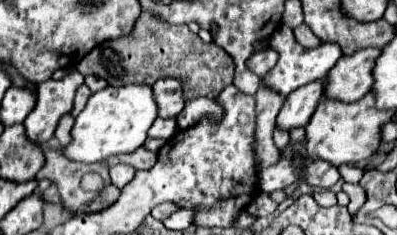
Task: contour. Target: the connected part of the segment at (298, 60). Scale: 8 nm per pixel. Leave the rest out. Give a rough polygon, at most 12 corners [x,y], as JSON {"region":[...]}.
{"region":[[281,25],[269,47],[277,65],[263,83],[281,95],[325,79],[343,57],[337,43],[301,47]]}

